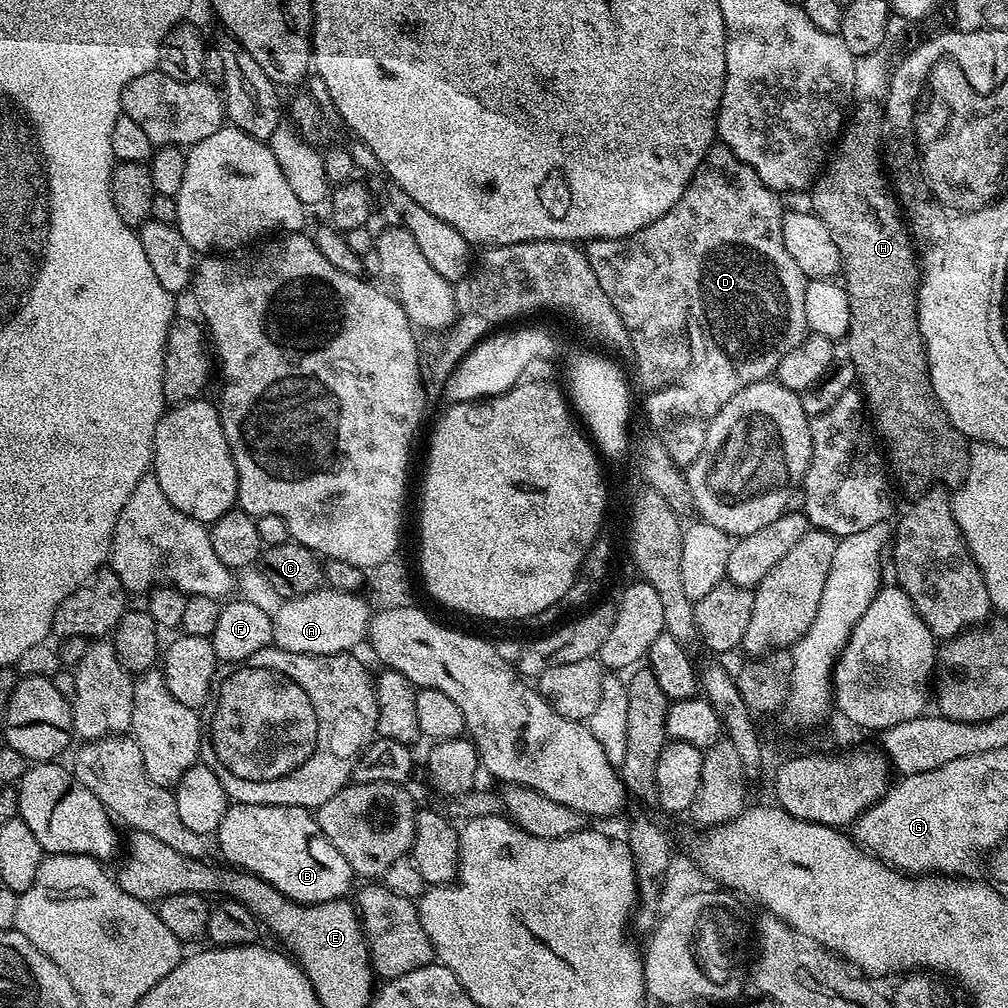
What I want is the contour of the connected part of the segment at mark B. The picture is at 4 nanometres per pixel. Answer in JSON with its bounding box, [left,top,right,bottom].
[214,803,354,904]

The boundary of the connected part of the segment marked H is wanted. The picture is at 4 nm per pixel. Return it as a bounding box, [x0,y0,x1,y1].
[811,101,970,494]

